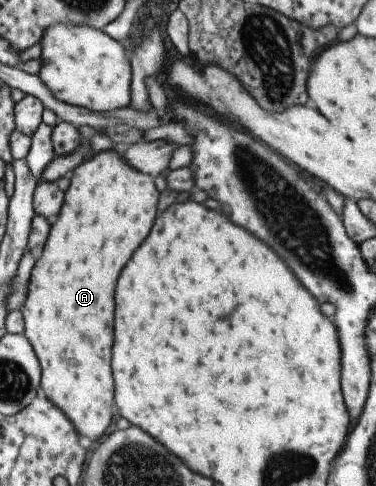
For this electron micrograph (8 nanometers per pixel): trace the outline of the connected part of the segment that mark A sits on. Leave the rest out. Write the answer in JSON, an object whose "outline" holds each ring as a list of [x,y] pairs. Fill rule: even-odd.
{"outline":[[[119,146],[93,153],[72,170],[69,185],[64,191],[64,203],[54,223],[50,224],[40,257],[34,261],[23,304],[20,307],[24,337],[32,346],[40,368],[39,390],[52,401],[88,443],[98,439],[110,425],[112,405],[112,375],[110,375],[110,347],[112,347],[112,311],[114,285],[120,269],[136,251],[140,241],[148,235],[156,211],[156,189],[150,177],[128,167],[118,155]]]}

